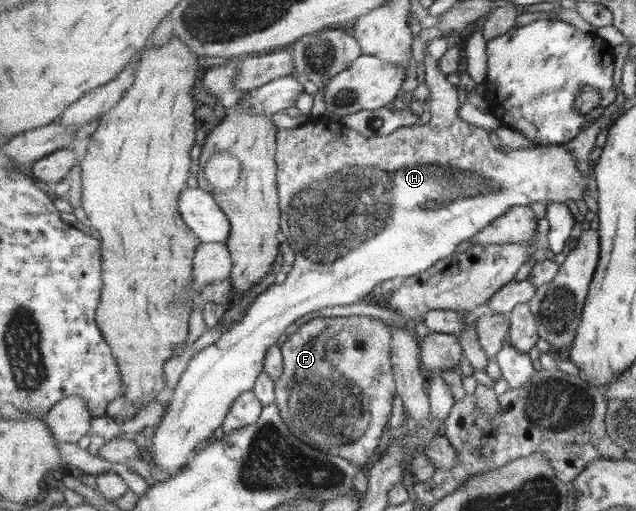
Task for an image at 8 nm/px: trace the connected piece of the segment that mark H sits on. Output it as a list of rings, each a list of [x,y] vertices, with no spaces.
[[[442,36],[431,39],[425,48],[425,82],[431,90],[427,99],[431,116],[424,125],[399,127],[389,136],[365,137],[341,120],[322,116],[301,127],[278,130],[276,161],[282,212],[280,227],[294,251],[295,261],[284,282],[273,283],[259,294],[229,331],[224,331],[214,344],[191,358],[169,401],[167,414],[148,443],[151,462],[169,476],[187,466],[197,444],[208,444],[220,434],[233,404],[256,387],[264,372],[269,348],[291,323],[301,323],[327,306],[367,301],[381,283],[429,270],[441,259],[451,256],[457,250],[457,244],[472,240],[480,230],[513,207],[567,200],[581,206],[584,202],[585,194],[588,194],[587,177],[580,171],[576,156],[567,148],[551,144],[505,153],[489,142],[489,129],[465,122],[460,117],[463,91],[457,91],[439,69],[439,60],[447,52],[447,46],[449,44]]]

